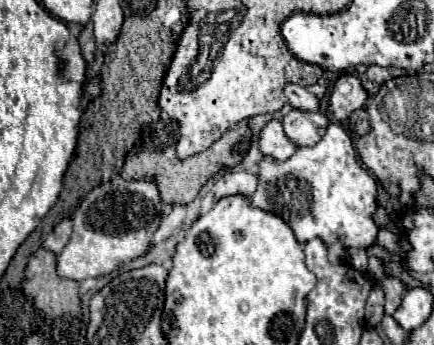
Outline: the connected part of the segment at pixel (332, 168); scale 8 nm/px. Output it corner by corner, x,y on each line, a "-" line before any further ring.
331,124
327,128
327,134
317,142
315,146
299,148
289,160
279,162
275,158
263,158
259,162
259,186
255,194
251,196
251,204
263,210
269,210
277,216
281,216
295,232
295,238
305,244
307,240
319,236
327,246
333,244
337,238
341,238
345,248
367,248
375,242
377,226
373,222
373,212
377,210
377,184
363,168
361,160
357,158
351,134
339,126

